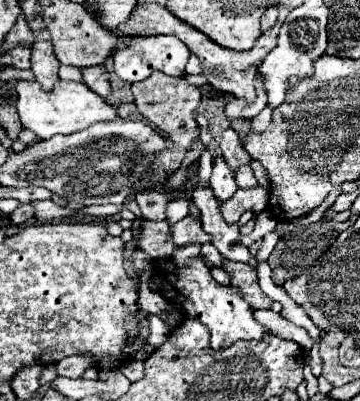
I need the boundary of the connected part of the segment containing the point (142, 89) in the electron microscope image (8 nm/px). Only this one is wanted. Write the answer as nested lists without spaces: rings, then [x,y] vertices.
[[[155,71],[153,75],[149,75],[143,81],[137,81],[131,85],[131,91],[135,95],[135,105],[139,109],[139,113],[161,133],[165,135],[165,139],[173,141],[175,147],[173,149],[165,149],[161,155],[155,157],[151,169],[141,177],[143,181],[151,181],[151,183],[161,183],[165,181],[173,171],[179,169],[181,161],[185,159],[185,153],[189,151],[189,143],[193,139],[199,137],[199,125],[195,121],[195,109],[201,103],[201,93],[197,87],[189,85],[185,77],[171,77],[171,75],[161,75],[159,71]]]

